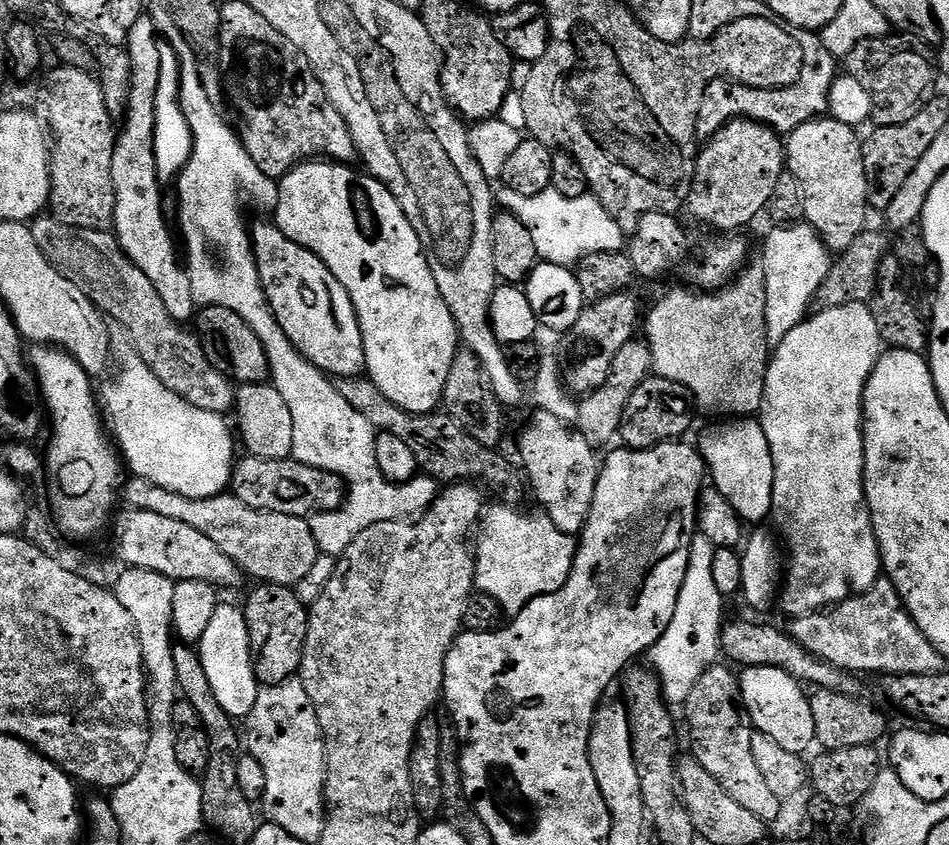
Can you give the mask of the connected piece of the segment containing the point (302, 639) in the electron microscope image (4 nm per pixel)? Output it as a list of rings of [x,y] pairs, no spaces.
[[[260,582],[255,587],[256,589],[249,594],[248,601],[242,604],[250,634],[252,669],[257,684],[261,686],[281,684],[293,679],[300,671],[308,633],[308,608],[287,584]]]

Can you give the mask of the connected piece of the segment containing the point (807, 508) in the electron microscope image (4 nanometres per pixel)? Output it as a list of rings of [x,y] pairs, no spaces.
[[[851,304],[851,305],[850,305],[850,306],[838,306],[838,307],[837,307],[837,308],[826,308],[826,309],[823,309],[823,310],[820,310],[820,311],[817,311],[817,312],[816,312],[816,313],[815,313],[815,314],[812,314],[812,315],[809,315],[809,316],[808,316],[808,317],[807,317],[807,318],[806,318],[806,319],[804,319],[804,320],[803,320],[803,321],[802,321],[802,323],[801,323],[801,324],[799,324],[799,325],[798,325],[798,326],[794,326],[794,330],[790,330],[790,334],[786,334],[786,338],[785,338],[785,339],[784,339],[784,340],[783,340],[783,342],[782,342],[782,343],[781,343],[781,344],[777,344],[777,345],[775,345],[775,348],[774,348],[774,351],[773,351],[773,352],[772,352],[772,353],[771,353],[771,356],[770,356],[770,359],[769,359],[769,361],[768,361],[768,373],[767,373],[767,374],[766,374],[766,386],[765,386],[765,387],[764,387],[764,404],[763,404],[763,405],[762,405],[762,407],[760,407],[760,411],[759,411],[759,415],[760,415],[760,416],[761,416],[761,417],[762,417],[762,423],[763,423],[763,425],[764,425],[764,429],[765,429],[765,430],[766,430],[766,442],[770,442],[770,454],[771,454],[771,455],[772,455],[772,457],[773,457],[773,458],[774,458],[774,498],[773,498],[773,499],[772,499],[772,515],[771,515],[771,519],[772,519],[772,520],[773,520],[773,521],[775,521],[775,520],[776,520],[776,528],[777,528],[777,529],[776,529],[776,528],[775,528],[775,531],[776,531],[776,532],[777,532],[777,533],[779,533],[779,535],[780,535],[780,536],[781,536],[781,537],[782,537],[782,540],[783,540],[783,536],[782,536],[782,535],[784,535],[784,540],[785,540],[785,541],[784,541],[784,540],[783,540],[783,543],[784,543],[784,544],[785,544],[785,545],[786,545],[786,548],[787,548],[787,544],[786,544],[786,543],[788,543],[788,548],[789,548],[789,550],[790,550],[790,551],[792,551],[792,553],[790,553],[790,554],[789,554],[789,556],[788,556],[788,553],[787,553],[787,556],[786,556],[786,575],[785,575],[785,576],[784,576],[784,577],[783,577],[783,580],[782,580],[782,591],[781,591],[781,592],[780,592],[780,593],[779,593],[779,596],[778,596],[778,608],[781,608],[781,610],[782,610],[782,611],[784,611],[784,612],[785,612],[785,614],[786,614],[786,615],[788,615],[788,618],[795,618],[795,617],[798,617],[798,616],[805,616],[805,615],[806,615],[806,614],[810,614],[810,613],[811,613],[811,612],[819,612],[819,611],[821,611],[821,610],[827,610],[827,609],[829,609],[829,608],[831,608],[831,607],[832,607],[832,605],[834,605],[834,604],[841,604],[841,602],[842,602],[842,601],[843,601],[843,600],[851,600],[851,599],[852,599],[852,597],[853,597],[853,596],[858,596],[858,595],[860,595],[860,593],[861,593],[861,592],[865,592],[865,591],[866,591],[866,590],[867,590],[867,588],[871,588],[871,587],[872,587],[872,585],[873,585],[873,584],[875,584],[875,583],[876,583],[876,581],[877,581],[877,580],[879,580],[879,579],[881,579],[881,576],[882,576],[882,565],[881,565],[881,563],[880,563],[880,547],[879,547],[879,546],[878,546],[878,542],[877,542],[877,541],[876,541],[876,535],[875,535],[875,534],[874,534],[874,526],[873,526],[873,525],[872,525],[872,515],[871,515],[871,514],[870,514],[870,510],[869,510],[869,509],[868,509],[868,503],[867,503],[867,502],[866,502],[866,498],[865,498],[865,497],[864,497],[864,388],[865,388],[865,386],[867,386],[867,384],[868,384],[868,379],[869,379],[869,378],[870,378],[870,374],[871,374],[871,373],[872,373],[872,371],[873,371],[873,370],[874,370],[874,366],[875,366],[875,365],[876,365],[876,364],[877,364],[877,362],[879,362],[879,361],[880,361],[880,357],[881,357],[881,355],[882,355],[882,341],[881,341],[881,338],[880,338],[880,335],[879,335],[879,334],[878,334],[878,326],[877,326],[877,325],[876,325],[876,323],[875,323],[875,322],[874,322],[874,314],[873,314],[873,313],[872,313],[872,310],[871,310],[871,307],[869,307],[869,305],[868,305],[868,304]]]

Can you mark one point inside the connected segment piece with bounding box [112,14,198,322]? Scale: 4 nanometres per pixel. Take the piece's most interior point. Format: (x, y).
(141, 228)

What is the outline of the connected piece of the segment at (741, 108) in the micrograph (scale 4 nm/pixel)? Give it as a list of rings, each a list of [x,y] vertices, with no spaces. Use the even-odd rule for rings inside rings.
[[[787,26],[787,30],[802,48],[804,65],[798,80],[790,87],[782,89],[754,89],[729,79],[710,82],[697,118],[697,137],[701,141],[706,142],[711,136],[718,134],[718,130],[722,130],[722,126],[732,120],[757,120],[759,124],[773,128],[778,134],[787,134],[806,122],[829,115],[830,90],[838,77],[837,57],[832,56],[826,46],[822,46],[817,33],[804,32],[798,26]]]

